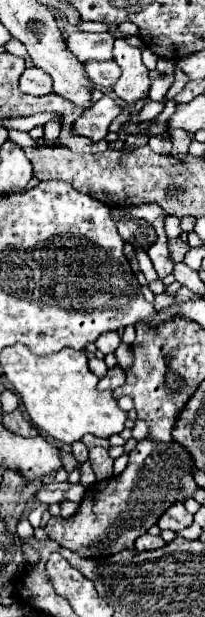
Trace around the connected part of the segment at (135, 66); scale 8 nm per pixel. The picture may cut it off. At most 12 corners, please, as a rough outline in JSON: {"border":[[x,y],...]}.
{"border":[[116,39],[122,77],[114,93],[126,103],[146,99],[150,77],[140,49]]}

